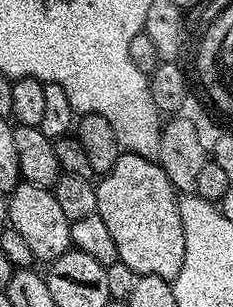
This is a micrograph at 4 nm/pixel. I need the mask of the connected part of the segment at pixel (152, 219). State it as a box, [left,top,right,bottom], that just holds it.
[95,154,187,281]

